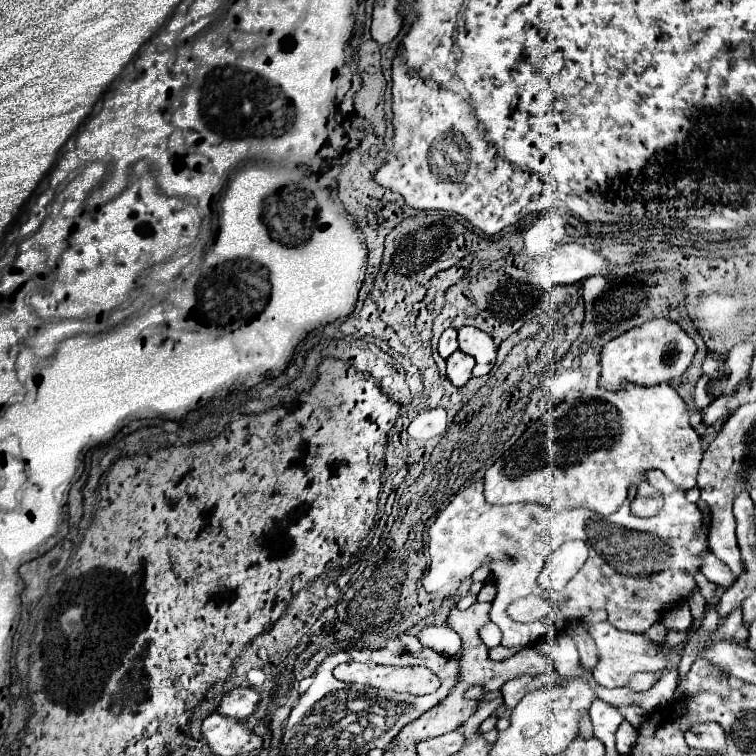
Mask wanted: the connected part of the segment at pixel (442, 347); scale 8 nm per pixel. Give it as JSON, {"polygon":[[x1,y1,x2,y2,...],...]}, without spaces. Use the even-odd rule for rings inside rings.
{"polygon":[[445,329,441,333,439,343,437,343,437,351,443,359,449,357,453,351,457,351,457,329]]}

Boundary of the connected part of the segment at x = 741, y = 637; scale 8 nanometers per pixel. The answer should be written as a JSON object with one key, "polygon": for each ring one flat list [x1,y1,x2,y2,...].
{"polygon":[[741,607,733,609,733,613,729,613,723,623,719,625,717,633,721,637,733,637,733,641,745,641,749,635,749,627,743,623,743,613,741,613]]}

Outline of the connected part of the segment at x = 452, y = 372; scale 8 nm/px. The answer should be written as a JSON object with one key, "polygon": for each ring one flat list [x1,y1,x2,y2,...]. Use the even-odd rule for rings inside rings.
{"polygon":[[457,351,453,357,445,359,445,367,447,367,447,379,455,385,455,387,463,387,469,377,471,377,471,369,475,365,475,359]]}

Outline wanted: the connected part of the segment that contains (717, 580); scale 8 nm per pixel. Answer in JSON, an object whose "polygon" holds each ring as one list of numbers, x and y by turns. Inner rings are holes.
{"polygon":[[707,551,703,555,701,573,721,589,729,589,735,581,735,575,729,571,729,567,717,555,713,555,713,551]]}

